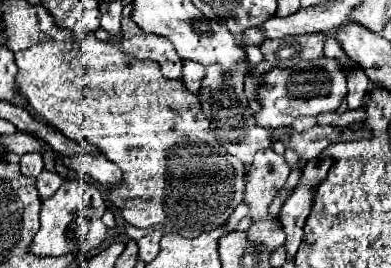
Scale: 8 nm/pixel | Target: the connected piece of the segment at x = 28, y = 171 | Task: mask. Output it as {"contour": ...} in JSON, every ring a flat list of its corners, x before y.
{"contour":[[28,153,20,156,19,167,25,176,39,176,43,170,43,159,40,153]]}

